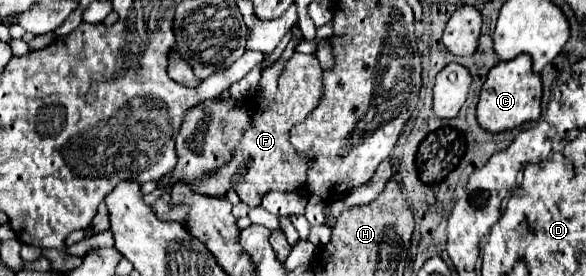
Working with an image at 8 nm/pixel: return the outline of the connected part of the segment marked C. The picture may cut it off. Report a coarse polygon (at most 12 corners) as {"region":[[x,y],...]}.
{"region":[[532,58],[498,62],[476,108],[488,132],[540,118]]}

